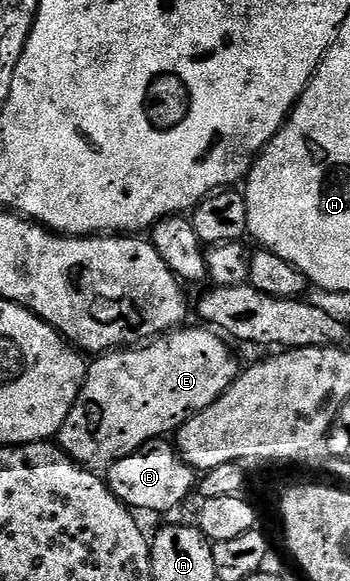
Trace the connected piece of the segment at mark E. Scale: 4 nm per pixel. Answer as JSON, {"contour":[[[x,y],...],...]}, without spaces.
{"contour":[[[189,329],[170,330],[168,334],[132,348],[114,348],[88,363],[79,396],[56,437],[61,449],[74,462],[80,462],[86,468],[108,468],[123,456],[144,448],[153,438],[165,438],[180,430],[188,418],[203,412],[203,408],[215,404],[215,400],[227,392],[239,373],[237,358],[229,351],[230,343],[212,329]]]}

